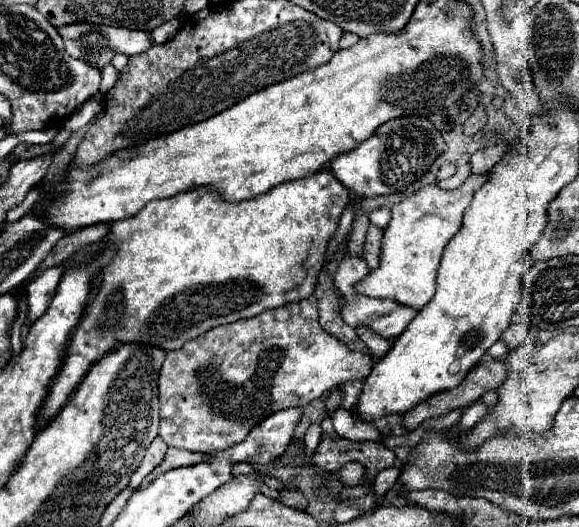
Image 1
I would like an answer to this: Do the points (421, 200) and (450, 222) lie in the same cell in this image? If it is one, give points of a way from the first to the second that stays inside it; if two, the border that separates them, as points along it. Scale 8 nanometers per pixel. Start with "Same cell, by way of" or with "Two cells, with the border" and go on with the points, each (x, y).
Same cell, by way of (438, 211), (451, 221)

